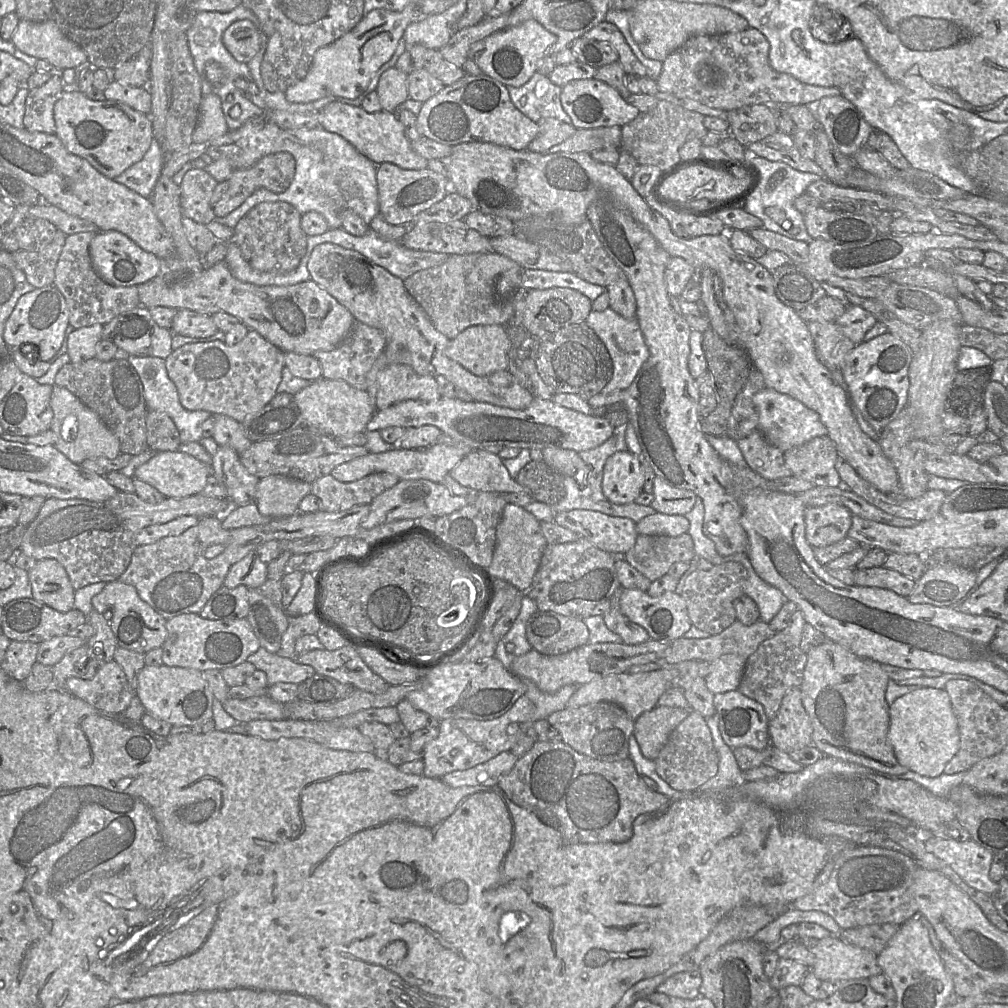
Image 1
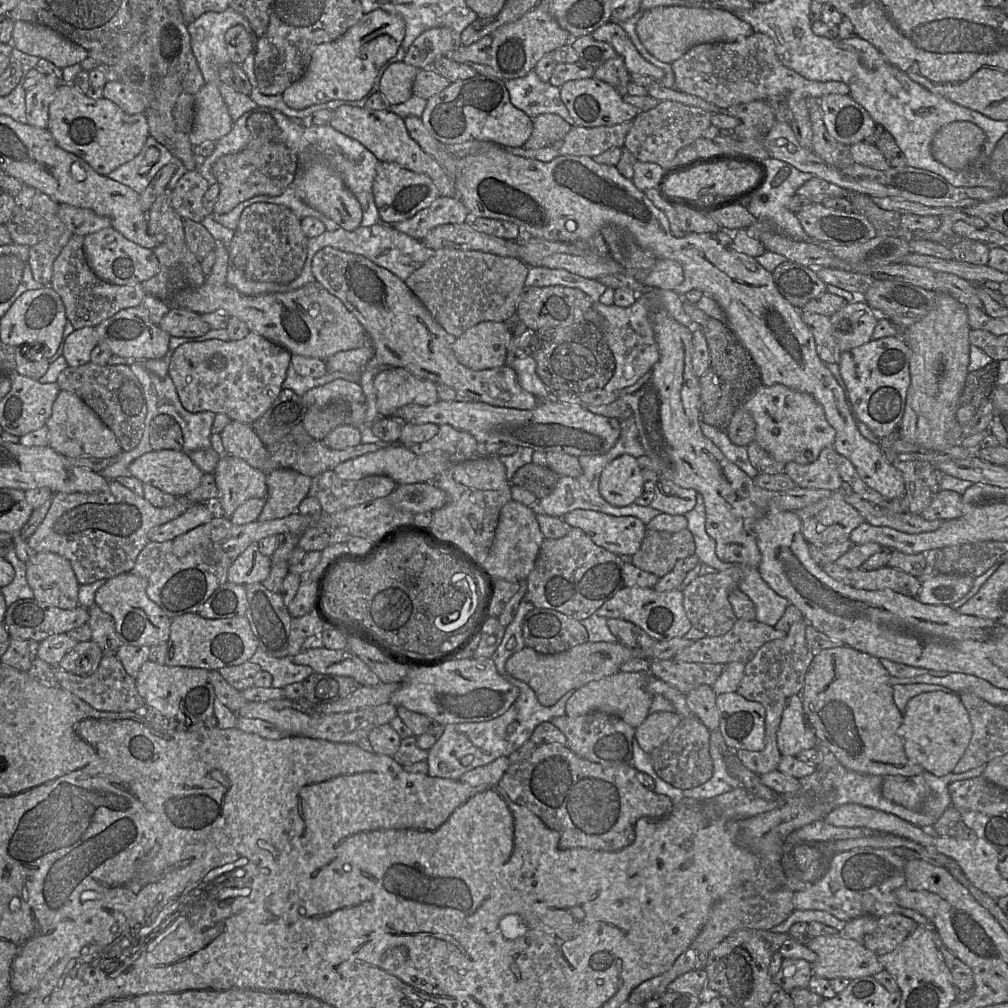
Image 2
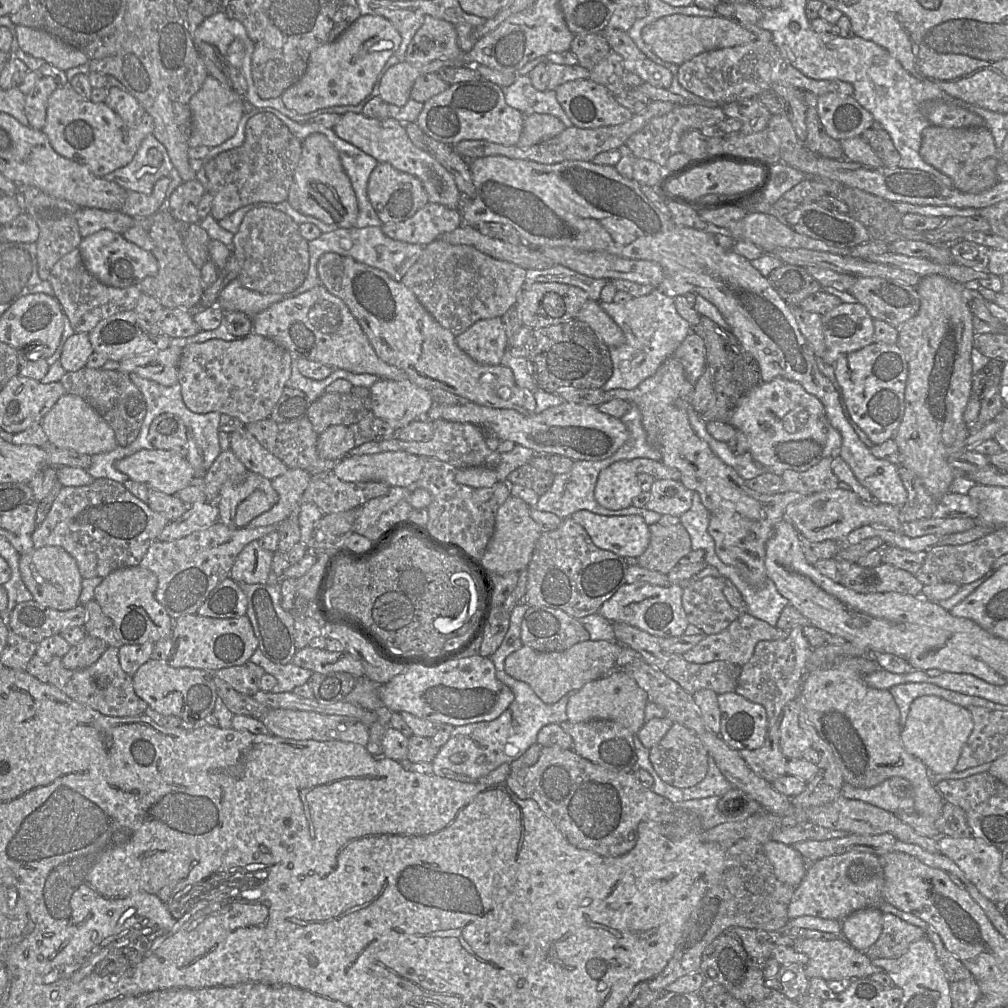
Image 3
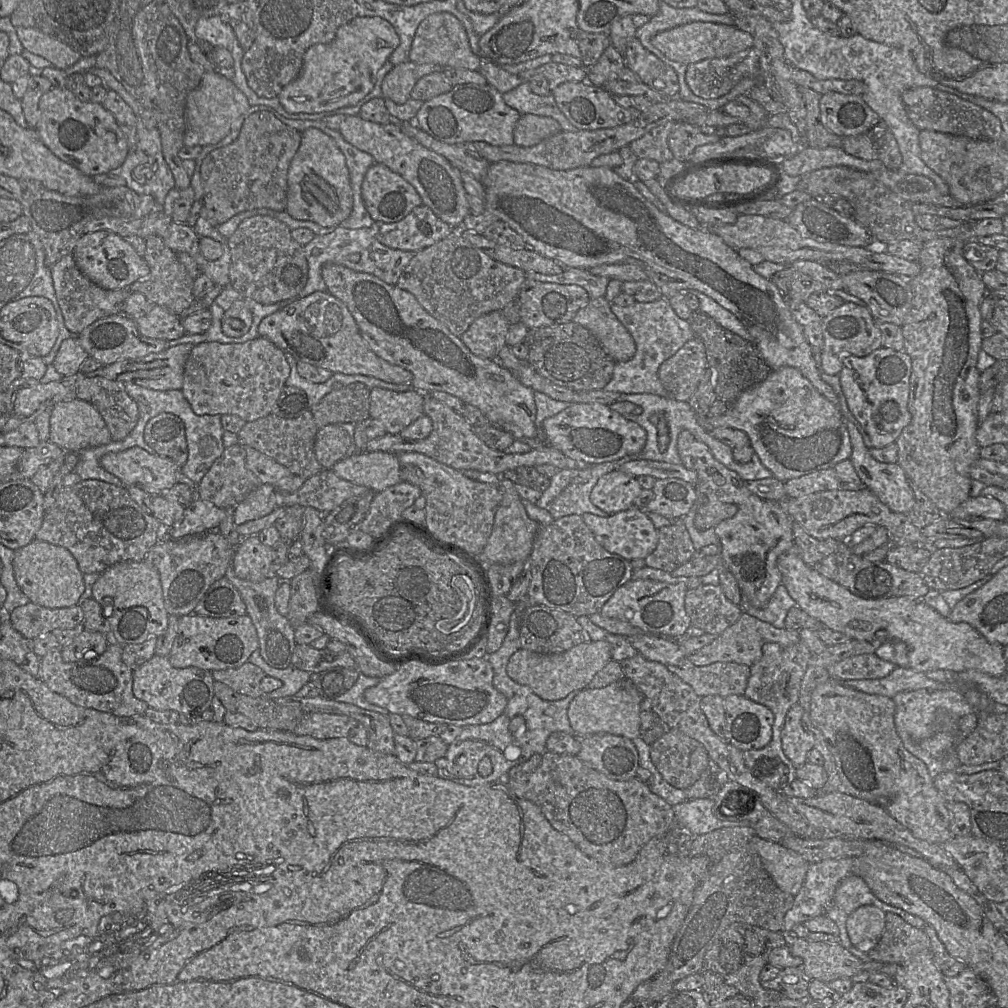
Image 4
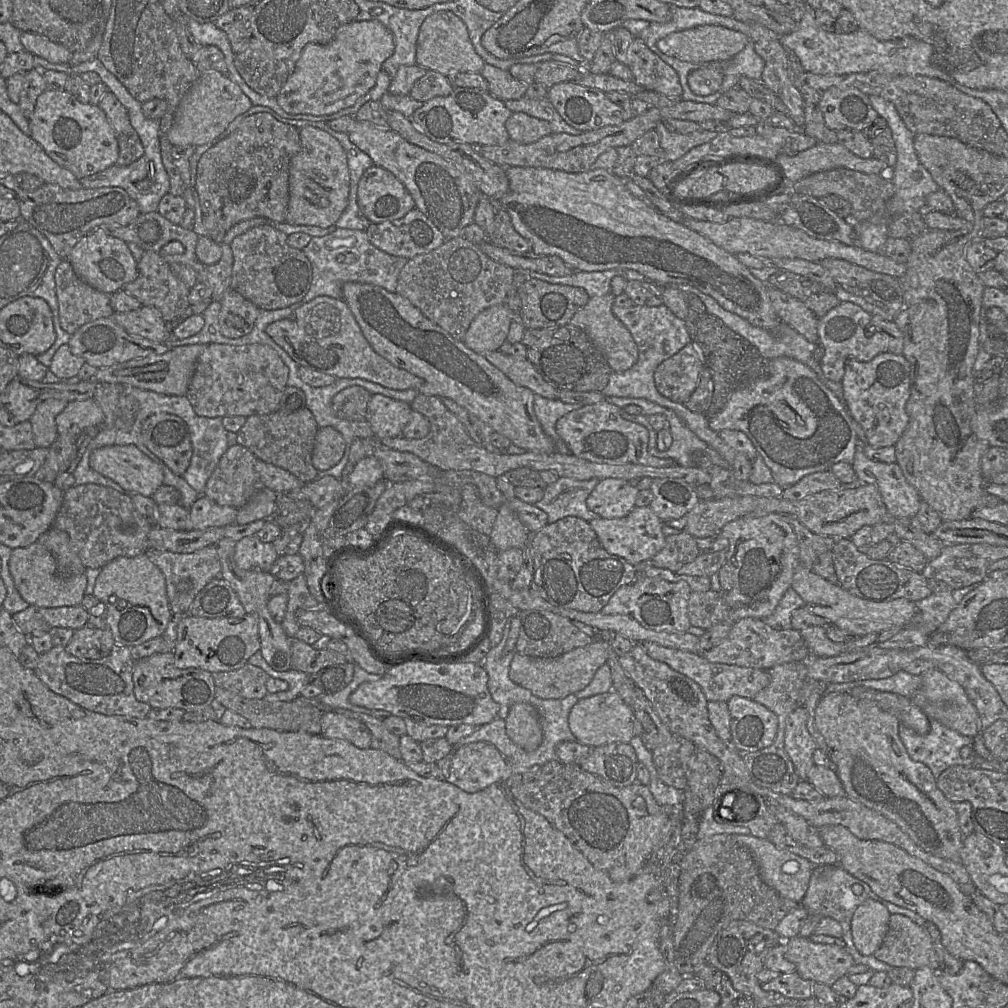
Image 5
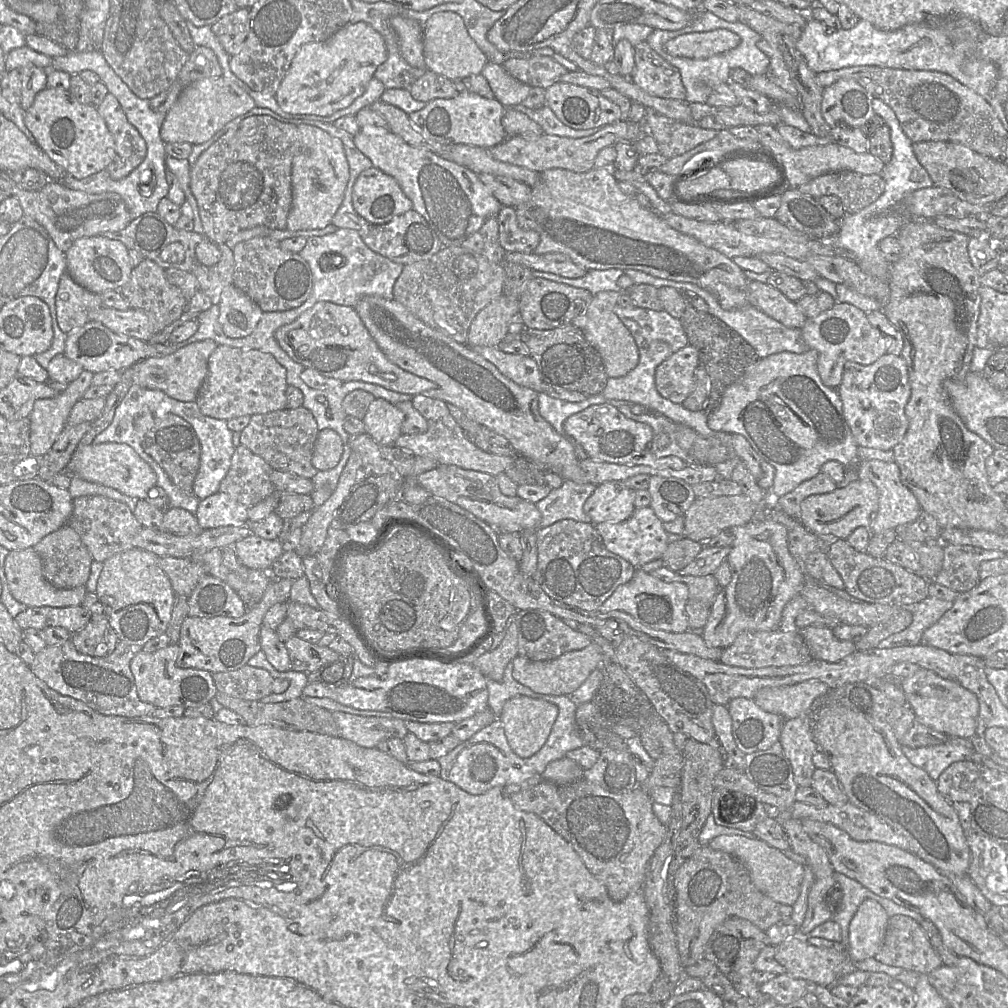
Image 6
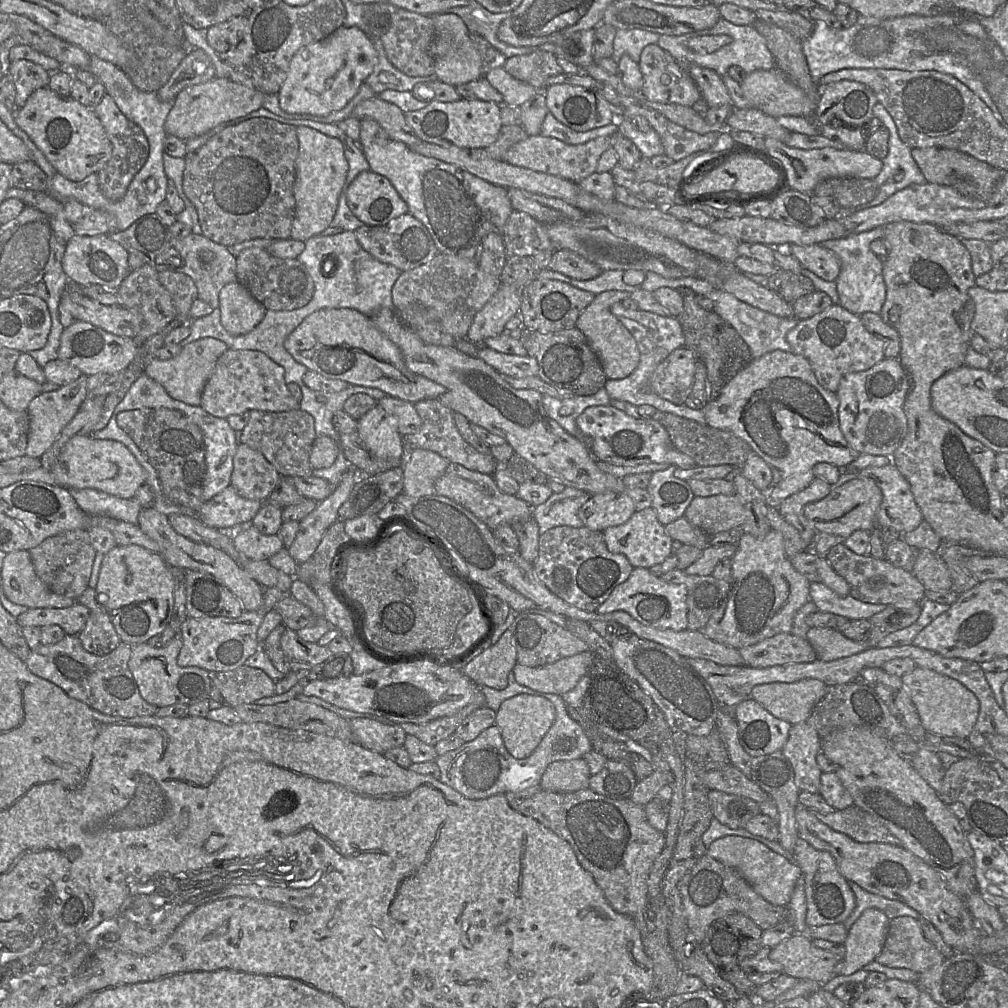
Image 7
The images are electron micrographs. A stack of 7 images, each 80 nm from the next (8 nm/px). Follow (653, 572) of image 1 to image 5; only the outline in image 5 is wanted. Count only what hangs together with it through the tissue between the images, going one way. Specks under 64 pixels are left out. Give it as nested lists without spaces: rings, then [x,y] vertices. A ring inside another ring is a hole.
[[[682,530],[665,536],[664,547],[651,561],[654,567],[676,572],[685,564],[693,561],[699,553],[696,539],[687,531]]]

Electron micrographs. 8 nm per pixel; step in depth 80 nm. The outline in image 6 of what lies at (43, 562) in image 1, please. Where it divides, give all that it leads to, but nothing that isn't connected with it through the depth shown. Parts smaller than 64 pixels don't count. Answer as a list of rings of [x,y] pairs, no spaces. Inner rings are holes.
[[[33,548],[10,551],[5,559],[4,569],[12,596],[27,607],[79,606],[82,604],[87,592],[85,585],[70,589],[60,589],[50,584],[44,577],[42,560]]]

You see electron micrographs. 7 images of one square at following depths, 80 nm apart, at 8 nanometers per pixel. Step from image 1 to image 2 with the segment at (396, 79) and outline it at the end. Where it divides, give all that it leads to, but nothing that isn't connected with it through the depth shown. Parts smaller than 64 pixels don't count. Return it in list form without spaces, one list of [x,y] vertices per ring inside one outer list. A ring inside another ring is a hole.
[[[403,60],[390,64],[384,70],[379,91],[390,106],[403,103],[413,95],[413,83],[418,71]]]

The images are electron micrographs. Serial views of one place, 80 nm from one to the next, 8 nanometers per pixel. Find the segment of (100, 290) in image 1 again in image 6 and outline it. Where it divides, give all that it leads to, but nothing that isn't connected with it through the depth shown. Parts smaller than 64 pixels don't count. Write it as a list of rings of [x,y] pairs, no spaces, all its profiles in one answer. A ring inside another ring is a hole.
[[[65,272],[56,294],[56,314],[59,328],[66,334],[89,322],[89,311],[104,307],[100,294],[93,293],[76,283]]]

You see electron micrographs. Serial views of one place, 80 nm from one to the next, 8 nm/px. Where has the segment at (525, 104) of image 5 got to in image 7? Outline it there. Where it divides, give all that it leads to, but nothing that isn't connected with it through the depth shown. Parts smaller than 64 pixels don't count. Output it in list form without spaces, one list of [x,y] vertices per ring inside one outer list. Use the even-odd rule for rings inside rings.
[[[551,112],[545,116],[541,128],[541,135],[559,139],[570,145],[584,144],[601,136],[611,136],[618,131],[618,120],[606,126],[594,128],[585,132],[574,131],[558,121]]]

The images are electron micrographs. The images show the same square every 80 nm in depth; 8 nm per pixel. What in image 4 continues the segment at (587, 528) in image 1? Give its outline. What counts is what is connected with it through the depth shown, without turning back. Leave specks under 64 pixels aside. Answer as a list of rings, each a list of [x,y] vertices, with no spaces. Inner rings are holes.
[[[632,506],[625,511],[611,514],[607,517],[601,517],[590,513],[585,513],[581,517],[592,531],[596,541],[603,548],[610,553],[620,555],[628,561],[645,559],[657,546],[657,529],[644,509]]]

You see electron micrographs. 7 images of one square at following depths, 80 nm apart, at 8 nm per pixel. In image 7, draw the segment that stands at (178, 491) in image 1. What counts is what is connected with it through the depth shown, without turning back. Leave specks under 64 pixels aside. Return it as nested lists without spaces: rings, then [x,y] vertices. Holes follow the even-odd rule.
[[[77,435],[69,439],[49,469],[57,484],[67,489],[91,488],[123,499],[133,498],[147,478],[147,472],[122,443]]]

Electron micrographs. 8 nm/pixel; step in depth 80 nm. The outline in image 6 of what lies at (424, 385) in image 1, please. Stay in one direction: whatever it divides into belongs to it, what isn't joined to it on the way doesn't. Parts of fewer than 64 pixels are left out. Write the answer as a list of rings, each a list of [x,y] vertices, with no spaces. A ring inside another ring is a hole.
[[[375,398],[363,419],[365,432],[378,444],[394,446],[402,434],[404,413],[395,404],[383,398]]]

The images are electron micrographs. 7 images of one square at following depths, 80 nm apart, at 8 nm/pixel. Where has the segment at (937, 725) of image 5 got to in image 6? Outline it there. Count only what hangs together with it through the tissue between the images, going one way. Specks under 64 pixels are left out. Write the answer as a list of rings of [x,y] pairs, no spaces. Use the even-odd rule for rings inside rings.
[[[948,737],[945,743],[939,745],[920,748],[902,746],[901,749],[913,765],[925,770],[934,781],[936,781],[941,773],[952,763],[957,761],[973,761],[978,763],[981,762],[981,758],[983,757],[974,751],[970,739],[960,737]]]

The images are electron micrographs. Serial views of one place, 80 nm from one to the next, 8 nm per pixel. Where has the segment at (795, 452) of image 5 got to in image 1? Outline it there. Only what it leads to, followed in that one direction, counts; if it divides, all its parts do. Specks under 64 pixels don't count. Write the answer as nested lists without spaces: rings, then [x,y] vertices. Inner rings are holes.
[[[765,387],[753,396],[753,404],[758,414],[759,430],[766,440],[783,452],[800,446],[817,436],[827,435],[827,428],[821,422],[817,412],[805,406],[799,400]]]

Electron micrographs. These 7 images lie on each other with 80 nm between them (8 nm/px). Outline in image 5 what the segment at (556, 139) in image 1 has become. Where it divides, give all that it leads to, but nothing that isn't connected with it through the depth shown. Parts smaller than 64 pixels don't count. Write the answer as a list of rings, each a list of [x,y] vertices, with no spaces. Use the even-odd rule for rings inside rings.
[[[514,112],[505,125],[510,139],[521,144],[531,144],[553,133],[549,122],[523,112]]]

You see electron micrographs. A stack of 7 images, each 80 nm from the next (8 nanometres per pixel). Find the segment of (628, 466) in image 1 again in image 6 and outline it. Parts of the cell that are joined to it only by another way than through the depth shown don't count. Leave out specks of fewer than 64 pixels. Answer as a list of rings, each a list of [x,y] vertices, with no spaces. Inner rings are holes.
[[[607,481],[596,486],[585,501],[583,510],[591,523],[618,523],[627,520],[635,511],[635,491],[623,481]]]

